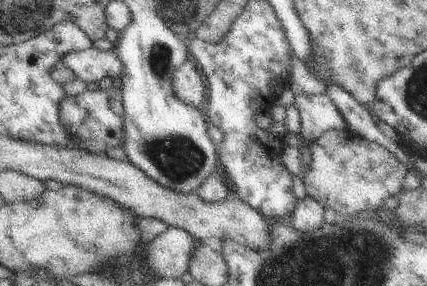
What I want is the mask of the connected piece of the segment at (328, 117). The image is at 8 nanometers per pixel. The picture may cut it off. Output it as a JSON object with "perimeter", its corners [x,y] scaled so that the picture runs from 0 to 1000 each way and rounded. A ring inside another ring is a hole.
{"perimeter":[[[703,329],[686,367],[703,395],[703,462],[670,462],[663,503],[705,517],[742,490],[754,469],[778,455],[815,451],[815,434],[796,406],[792,378],[763,329]]]}

